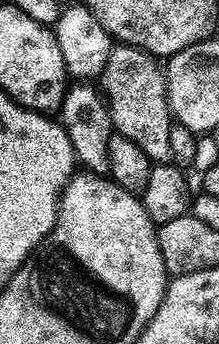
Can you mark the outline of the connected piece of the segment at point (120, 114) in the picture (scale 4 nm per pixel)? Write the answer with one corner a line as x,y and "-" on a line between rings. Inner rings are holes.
114,43
111,54
107,54
107,66
103,66
100,74
99,88
108,103
114,133
131,138
151,162
168,161
175,121
170,115
165,74
158,57
136,48
134,44

